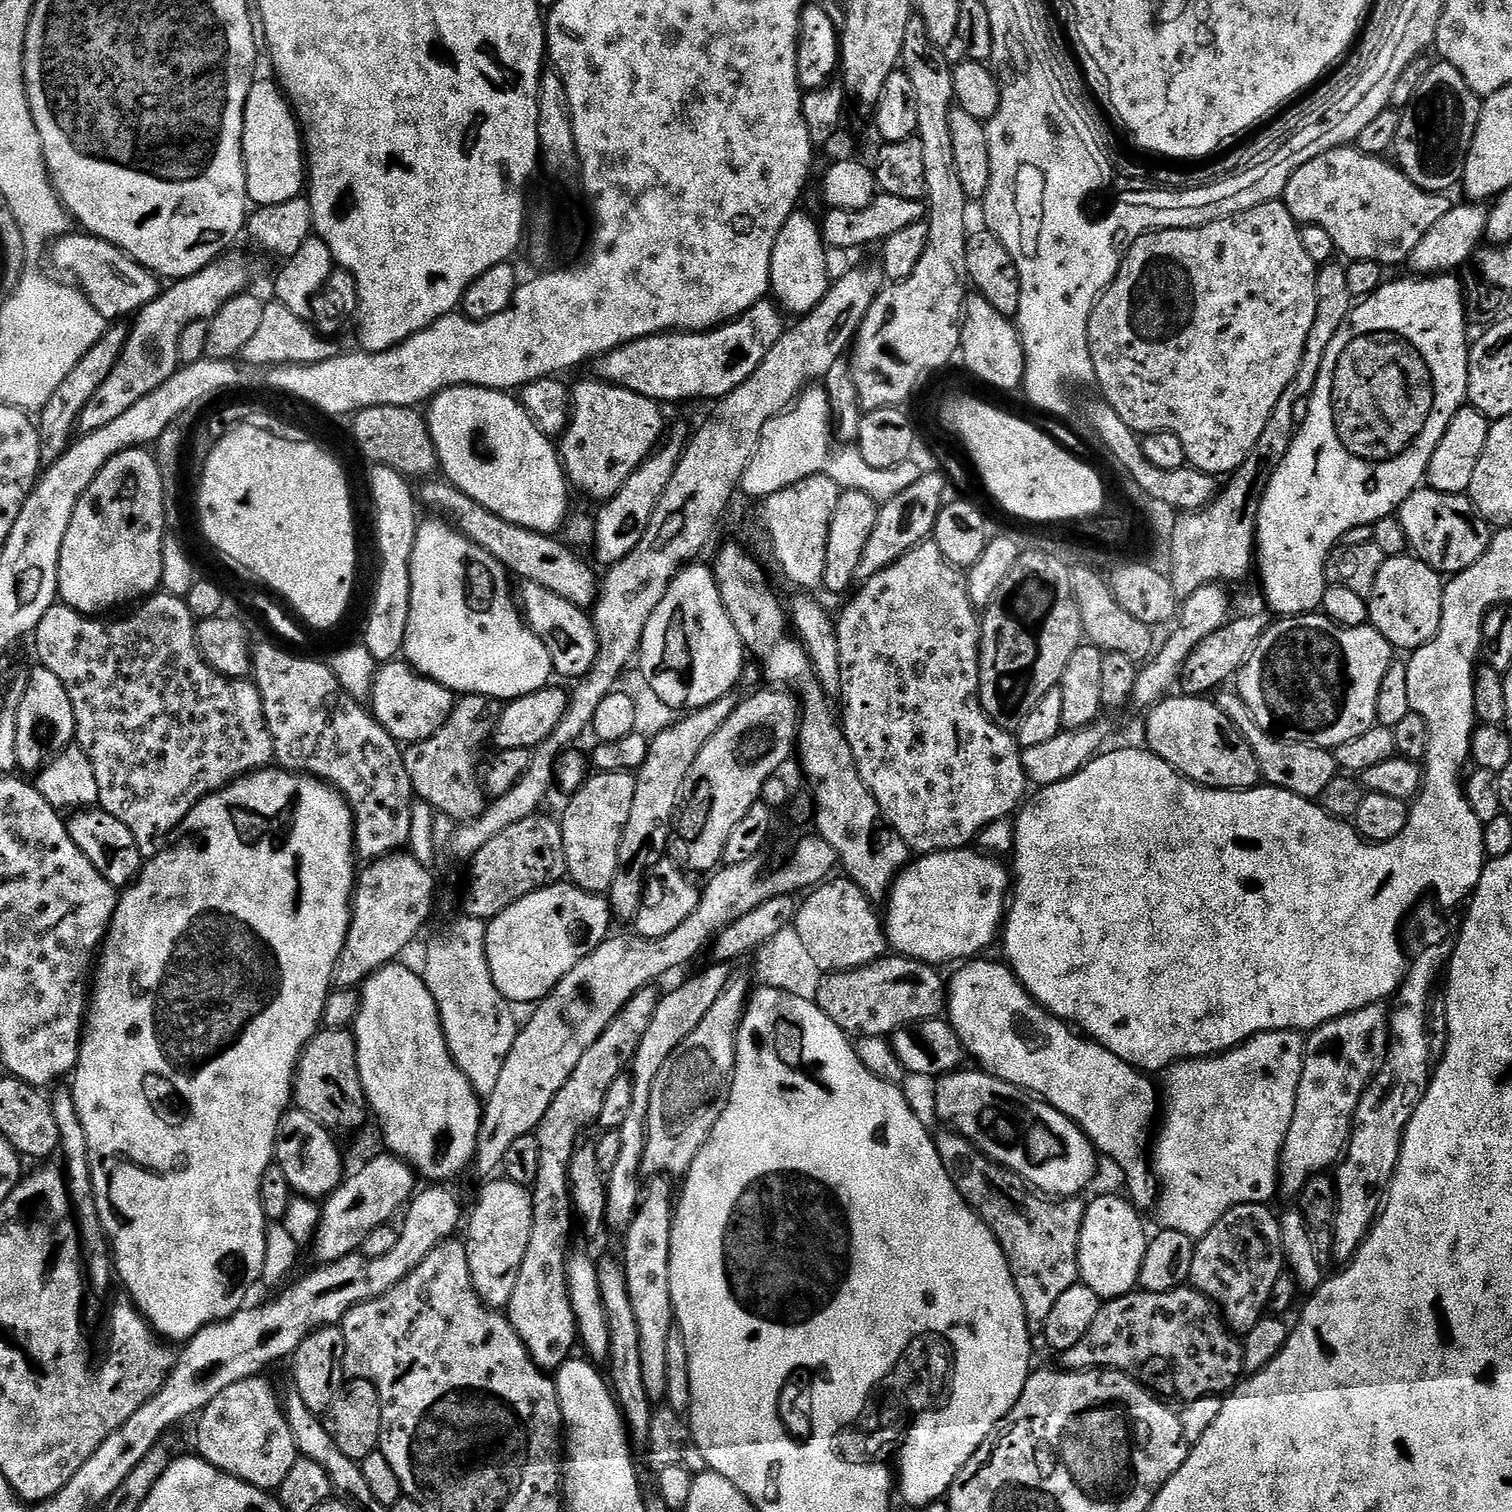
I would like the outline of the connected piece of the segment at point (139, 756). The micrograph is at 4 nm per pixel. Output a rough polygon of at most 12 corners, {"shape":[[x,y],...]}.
{"shape":[[187,599],[53,604],[39,667],[145,858],[273,763],[251,679]]}

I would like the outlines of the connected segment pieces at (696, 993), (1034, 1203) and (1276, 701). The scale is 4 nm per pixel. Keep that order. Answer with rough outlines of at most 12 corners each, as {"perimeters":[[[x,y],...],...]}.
{"perimeters":[[[716,964],[663,993],[630,1065],[632,1097],[606,1172],[607,1227],[642,1195],[644,1123],[658,1070],[730,975]],[[951,1130],[935,1142],[1002,1246],[1029,1325],[1080,1280],[1085,1201],[1045,1198]],[[1323,614],[1269,623],[1234,688],[1281,740],[1376,724],[1392,644]]]}

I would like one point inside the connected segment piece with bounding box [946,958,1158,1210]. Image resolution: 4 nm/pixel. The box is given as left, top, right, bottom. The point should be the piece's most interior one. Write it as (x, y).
(1015, 1040)

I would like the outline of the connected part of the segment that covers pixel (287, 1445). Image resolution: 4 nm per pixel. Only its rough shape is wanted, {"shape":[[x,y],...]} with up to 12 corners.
{"shape":[[260,1376],[196,1422],[219,1472],[279,1489],[298,1458],[281,1397]]}

